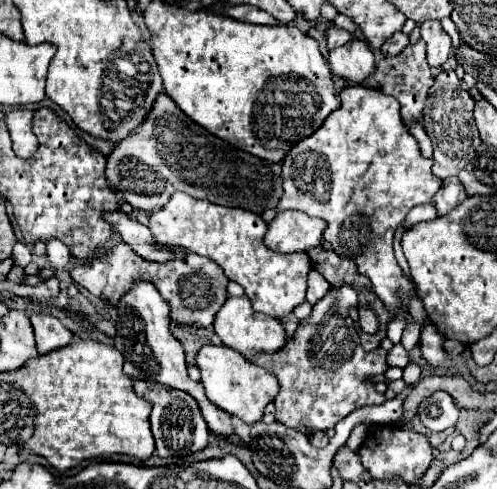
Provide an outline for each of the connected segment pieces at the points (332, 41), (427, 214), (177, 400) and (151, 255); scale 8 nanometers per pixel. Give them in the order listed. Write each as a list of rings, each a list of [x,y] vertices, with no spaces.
[[[337,26],[329,28],[329,32],[327,32],[327,48],[329,48],[329,50],[339,48],[339,46],[351,42],[351,40],[353,40],[353,34],[349,34],[347,30],[341,30],[341,28],[337,28]]]
[[[419,204],[419,206],[415,206],[415,208],[405,216],[405,220],[401,222],[401,228],[403,228],[403,230],[409,230],[409,228],[413,228],[415,224],[425,222],[425,220],[431,220],[431,218],[437,218],[435,208],[433,208],[431,204]]]
[[[137,380],[133,384],[133,390],[137,396],[141,396],[153,404],[149,420],[151,420],[151,432],[155,438],[155,454],[157,456],[183,458],[183,456],[191,456],[195,452],[205,450],[211,434],[205,426],[205,420],[201,418],[201,410],[197,406],[197,402],[193,402],[193,398],[189,398],[189,394],[185,394],[181,390],[179,392],[169,390],[165,386],[157,386],[157,384],[143,382],[143,380]]]
[[[113,212],[113,214],[103,214],[103,218],[111,224],[113,232],[121,234],[121,240],[125,244],[129,244],[129,248],[149,260],[149,262],[167,262],[169,258],[173,258],[173,252],[169,250],[157,250],[157,242],[153,242],[149,228],[143,226],[141,222],[137,222],[135,218],[129,218],[123,212]]]

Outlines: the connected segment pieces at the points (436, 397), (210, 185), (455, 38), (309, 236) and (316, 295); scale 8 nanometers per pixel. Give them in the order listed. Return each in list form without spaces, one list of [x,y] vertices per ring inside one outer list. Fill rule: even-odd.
[[[435,392],[433,396],[429,396],[421,402],[417,418],[431,432],[445,432],[455,426],[457,418],[459,418],[459,410],[447,392]]]
[[[165,92],[159,94],[149,118],[143,122],[137,134],[123,140],[121,144],[113,146],[113,152],[107,160],[105,176],[113,184],[123,184],[123,196],[133,208],[155,212],[161,206],[169,202],[173,192],[185,192],[197,200],[207,200],[219,206],[231,206],[249,210],[255,214],[263,214],[265,210],[275,210],[281,196],[283,196],[283,178],[281,178],[281,162],[267,162],[253,154],[247,154],[217,136],[209,134],[205,128],[195,124],[191,118],[187,118],[177,104],[167,98]]]
[[[445,17],[441,19],[440,22],[444,30],[452,39],[452,50],[454,51],[460,44],[460,35],[456,29],[456,26],[450,17]]]
[[[283,210],[269,222],[265,234],[265,246],[281,252],[305,252],[313,246],[319,246],[325,224],[319,218],[311,218],[303,212]]]
[[[313,270],[309,272],[309,290],[307,290],[307,302],[315,304],[319,302],[329,290],[329,284],[323,282],[323,278],[319,278],[319,274],[313,274]]]

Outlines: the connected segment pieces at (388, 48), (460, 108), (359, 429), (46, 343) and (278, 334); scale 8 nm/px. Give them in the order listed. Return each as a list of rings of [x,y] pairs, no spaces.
[[[397,32],[397,34],[393,34],[393,36],[381,46],[381,52],[383,52],[385,56],[397,56],[397,54],[401,54],[401,52],[405,50],[407,44],[409,44],[409,36],[403,34],[403,32]]]
[[[449,70],[449,72],[441,72],[439,76],[435,76],[435,84],[433,84],[427,104],[425,104],[423,128],[435,148],[433,174],[439,180],[457,176],[461,172],[461,168],[465,168],[469,164],[469,158],[473,158],[477,146],[481,144],[477,126],[473,126],[473,106],[475,106],[475,100],[465,90],[463,82],[457,78],[455,72]]]
[[[359,424],[359,426],[353,428],[353,432],[351,432],[351,436],[349,436],[349,440],[347,440],[345,446],[359,448],[365,442],[365,438],[367,438],[367,426],[365,424]]]
[[[31,314],[31,324],[35,328],[37,352],[41,356],[49,354],[53,350],[65,348],[73,340],[73,334],[55,316],[49,316],[49,314]]]
[[[245,296],[227,298],[227,302],[215,314],[213,332],[221,338],[221,342],[225,346],[229,346],[241,354],[247,354],[249,350],[251,352],[277,352],[285,344],[285,328],[281,326],[281,322],[271,316],[253,312],[253,308],[249,306],[249,298],[245,298]]]

